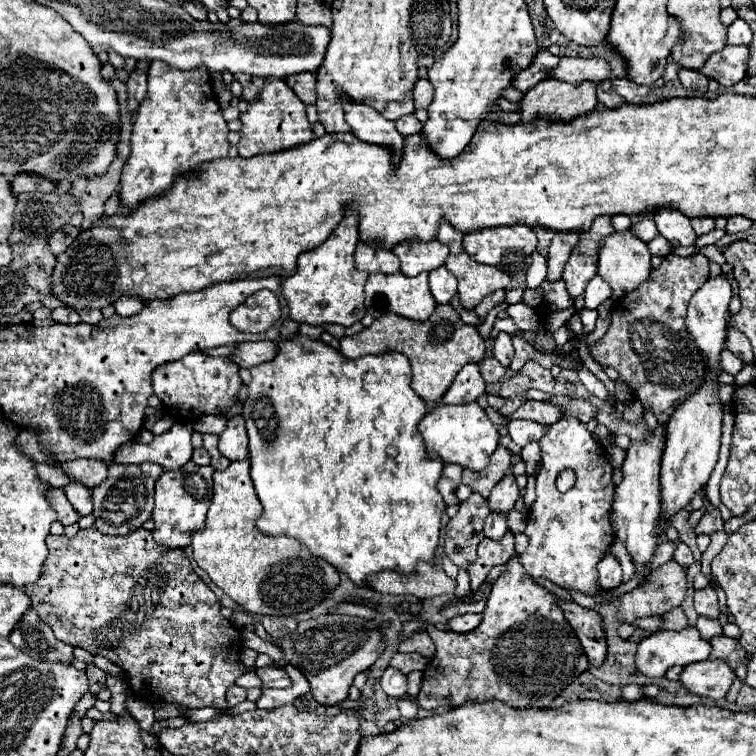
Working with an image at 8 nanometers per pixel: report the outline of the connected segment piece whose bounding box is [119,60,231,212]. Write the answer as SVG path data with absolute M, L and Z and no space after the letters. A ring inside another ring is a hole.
M155 60L149 66L149 88L143 104L137 110L137 118L131 132L131 154L123 166L121 172L121 190L119 190L119 202L123 210L133 212L139 208L141 202L147 198L159 196L167 190L171 190L173 182L183 176L185 172L197 170L203 162L225 158L229 154L229 126L221 114L221 108L213 96L211 78L205 72L181 72L161 60Z

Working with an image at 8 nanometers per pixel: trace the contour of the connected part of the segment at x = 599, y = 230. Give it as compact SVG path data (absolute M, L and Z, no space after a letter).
M599 216L589 232L581 234L581 244L573 250L569 262L563 270L563 280L567 284L567 292L577 298L583 296L587 282L597 274L597 260L599 260L599 248L607 236L615 232L611 218Z

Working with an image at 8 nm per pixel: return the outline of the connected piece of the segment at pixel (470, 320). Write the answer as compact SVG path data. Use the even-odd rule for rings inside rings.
M457 296L453 298L453 304L451 304L457 312L459 312L459 316L461 316L461 320L465 320L467 324L479 324L481 322L481 318L475 314L475 312L465 312L465 308L461 308L459 306L459 300L457 300Z

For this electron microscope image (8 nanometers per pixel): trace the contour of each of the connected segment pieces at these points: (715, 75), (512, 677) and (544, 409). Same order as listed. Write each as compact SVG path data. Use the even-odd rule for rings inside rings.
M725 46L721 52L709 56L705 68L701 68L699 72L729 88L747 76L747 62L749 46Z
M517 556L505 564L505 572L493 582L483 622L467 634L451 634L427 626L437 650L423 672L417 704L425 710L437 706L461 706L465 702L501 700L515 708L547 708L575 676L589 668L579 638L563 616L553 592L537 584Z
M528 400L511 414L513 418L531 418L537 420L541 424L555 424L561 418L561 409L553 406L547 402Z

